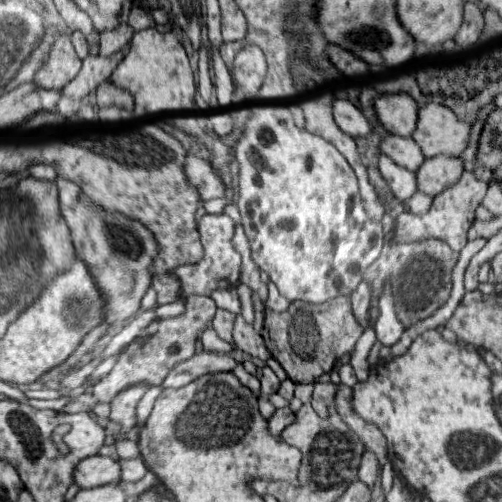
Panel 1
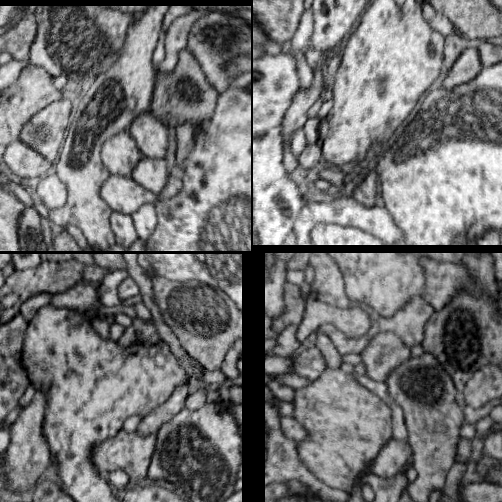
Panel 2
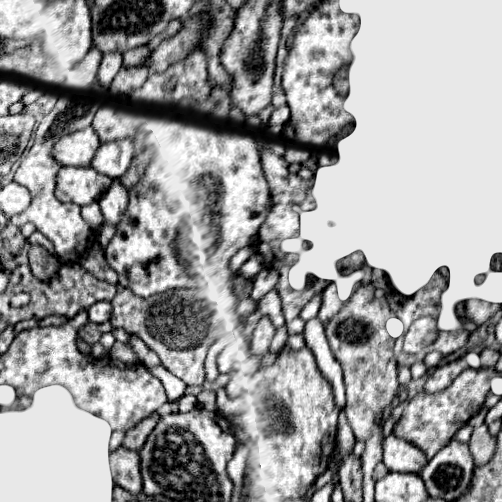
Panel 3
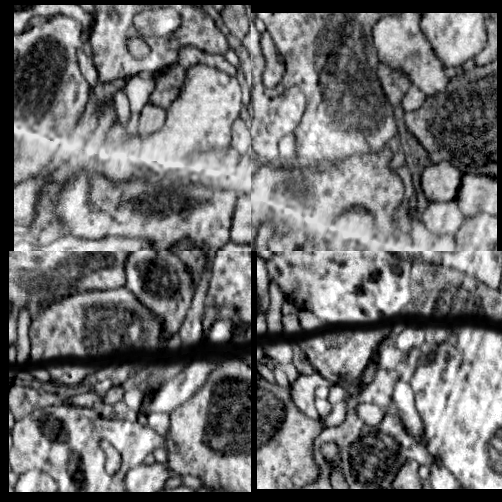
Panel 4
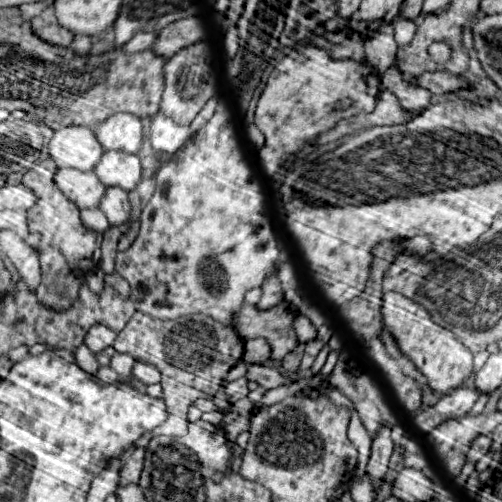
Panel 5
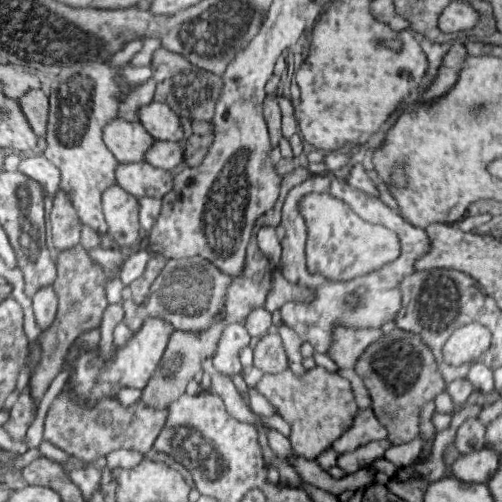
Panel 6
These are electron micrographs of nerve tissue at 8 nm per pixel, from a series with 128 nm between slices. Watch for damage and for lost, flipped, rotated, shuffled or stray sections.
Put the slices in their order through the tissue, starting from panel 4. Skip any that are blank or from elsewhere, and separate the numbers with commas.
4, 1, 5, 3, 2, 6

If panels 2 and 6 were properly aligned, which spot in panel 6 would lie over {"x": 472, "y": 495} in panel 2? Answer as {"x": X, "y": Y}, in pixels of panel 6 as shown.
{"x": 440, "y": 466}

